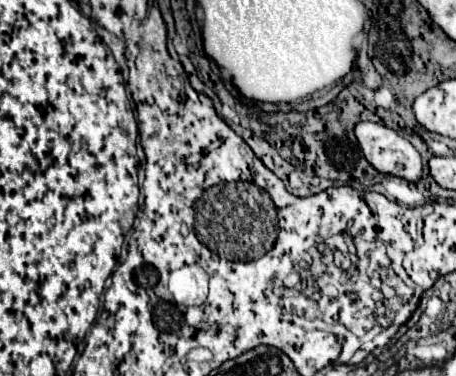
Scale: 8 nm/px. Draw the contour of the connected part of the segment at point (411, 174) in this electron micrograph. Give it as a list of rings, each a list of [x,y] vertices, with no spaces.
[[[359,121],[353,131],[365,159],[377,171],[403,177],[407,181],[417,181],[421,177],[421,155],[407,139],[397,135],[393,129],[371,121]]]

